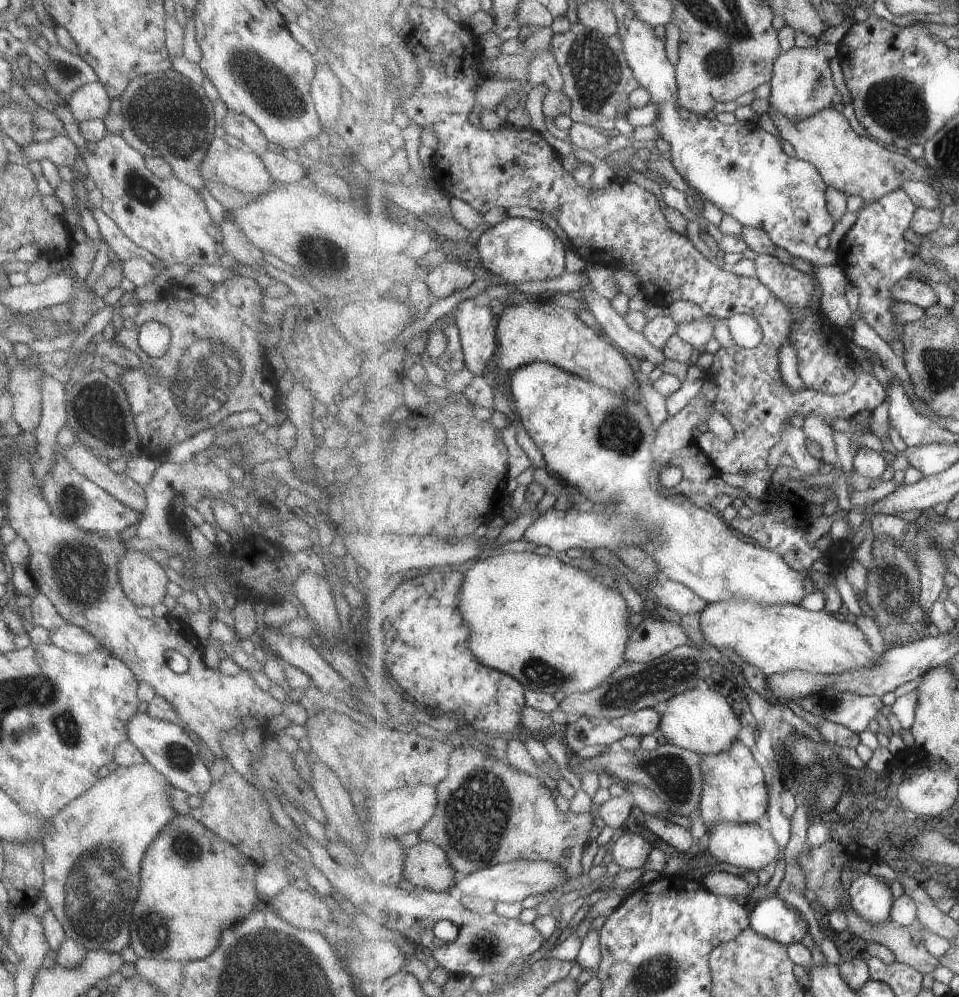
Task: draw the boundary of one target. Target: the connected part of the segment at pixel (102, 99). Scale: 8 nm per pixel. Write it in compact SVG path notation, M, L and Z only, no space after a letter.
M91 81L78 86L67 98L66 106L75 123L89 119L99 119L109 110L110 96L99 81Z

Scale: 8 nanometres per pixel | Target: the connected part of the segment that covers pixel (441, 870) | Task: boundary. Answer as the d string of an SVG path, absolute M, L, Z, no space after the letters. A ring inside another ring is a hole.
M420 841L405 848L405 885L438 893L451 892L460 876L441 845Z

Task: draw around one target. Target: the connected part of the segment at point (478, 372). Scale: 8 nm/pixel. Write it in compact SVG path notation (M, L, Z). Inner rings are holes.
M468 299L460 304L459 309L455 313L455 322L459 328L459 336L461 345L464 350L464 359L466 367L475 376L485 377L484 371L495 354L498 342L498 325L495 324L495 316L498 317L498 309L489 308L489 305L482 307L481 304L477 305L476 302Z

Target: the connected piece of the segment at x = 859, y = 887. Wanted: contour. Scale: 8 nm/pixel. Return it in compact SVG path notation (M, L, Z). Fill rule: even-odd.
M869 873L858 876L852 881L849 894L853 910L871 925L891 920L896 898L893 898L893 892L884 878Z

